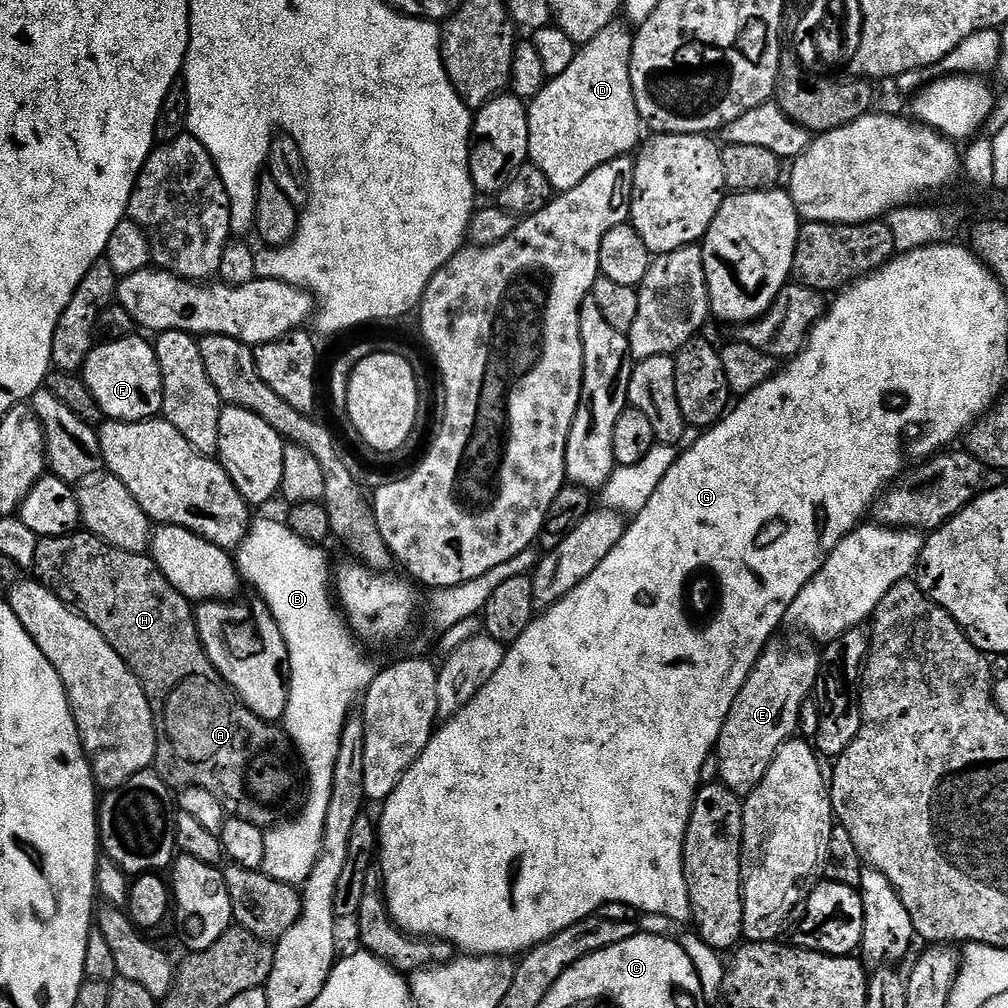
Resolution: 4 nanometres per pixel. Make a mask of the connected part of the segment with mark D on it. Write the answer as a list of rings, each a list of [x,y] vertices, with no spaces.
[[[620,22],[607,24],[589,44],[577,51],[566,74],[551,77],[542,94],[527,105],[528,160],[538,170],[542,170],[542,174],[546,174],[550,186],[557,193],[563,194],[578,186],[598,166],[616,160],[619,156],[635,153],[641,143],[642,121],[634,102],[630,78],[633,39],[633,33],[628,33]]]

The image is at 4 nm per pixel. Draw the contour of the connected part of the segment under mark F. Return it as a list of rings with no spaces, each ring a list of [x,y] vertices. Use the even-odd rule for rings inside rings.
[[[129,334],[109,339],[108,344],[97,343],[86,358],[82,375],[90,394],[98,402],[108,420],[124,420],[134,424],[138,420],[159,417],[162,412],[162,374],[156,349],[143,340],[143,335]]]

